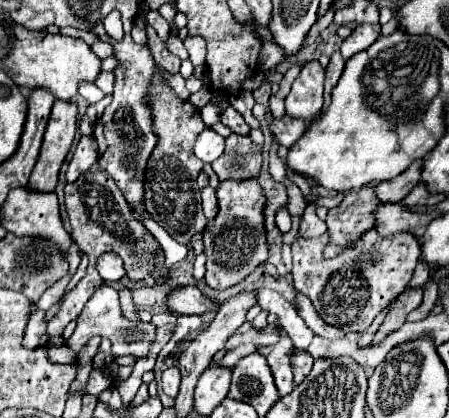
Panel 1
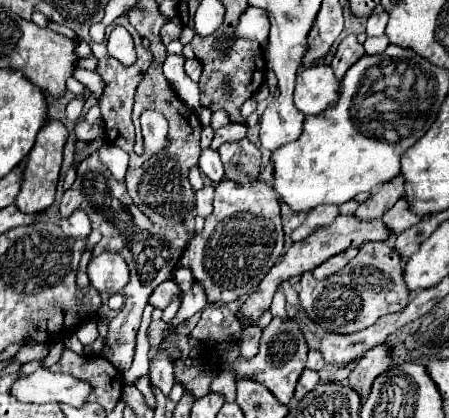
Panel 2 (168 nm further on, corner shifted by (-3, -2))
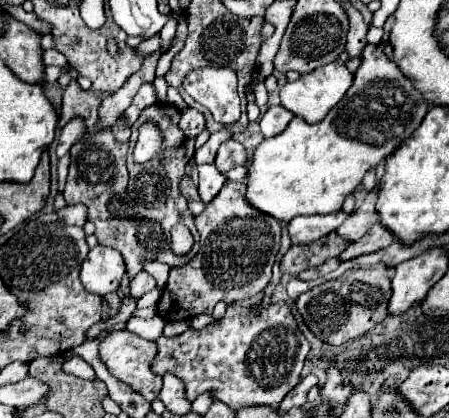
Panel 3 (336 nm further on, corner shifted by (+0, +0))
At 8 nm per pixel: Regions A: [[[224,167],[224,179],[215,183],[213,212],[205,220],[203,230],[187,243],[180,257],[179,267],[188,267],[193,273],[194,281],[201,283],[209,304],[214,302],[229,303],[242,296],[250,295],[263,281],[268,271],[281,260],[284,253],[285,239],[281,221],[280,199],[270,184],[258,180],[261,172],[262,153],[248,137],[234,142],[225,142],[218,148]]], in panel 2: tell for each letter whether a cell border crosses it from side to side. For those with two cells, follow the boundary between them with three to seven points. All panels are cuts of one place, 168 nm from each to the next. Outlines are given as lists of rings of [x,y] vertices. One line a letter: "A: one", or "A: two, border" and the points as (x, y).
A: two, border (224, 179), (231, 179), (237, 183), (257, 180)

